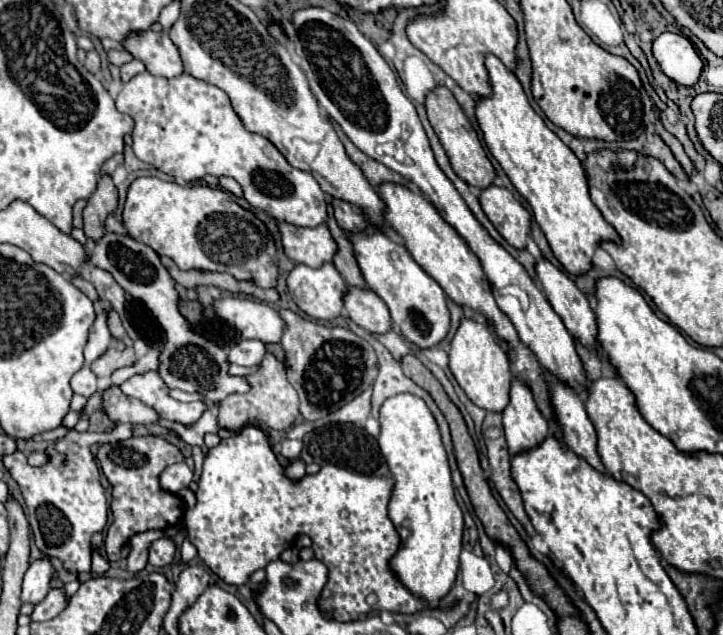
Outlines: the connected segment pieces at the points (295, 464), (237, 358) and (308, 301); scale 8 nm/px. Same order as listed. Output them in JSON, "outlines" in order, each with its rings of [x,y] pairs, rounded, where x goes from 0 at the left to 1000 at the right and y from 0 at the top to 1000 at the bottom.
{"outlines":[[[[409,723],[393,737],[393,745],[400,754],[412,756],[423,746],[423,731],[418,723]]],[[[335,534],[332,540],[326,540],[318,553],[315,553],[315,565],[326,575],[337,575],[337,578],[346,578],[346,575],[354,575],[362,569],[368,550],[365,550],[365,540],[362,537],[354,537],[354,534]]],[[[448,414],[440,424],[426,417],[409,417],[398,433],[398,455],[407,477],[432,502],[465,502],[476,487],[476,461],[481,461],[479,443],[465,430],[459,414]]]]}

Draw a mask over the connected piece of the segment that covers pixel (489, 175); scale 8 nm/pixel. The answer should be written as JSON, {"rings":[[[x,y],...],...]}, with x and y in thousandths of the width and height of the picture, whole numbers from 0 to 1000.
{"rings":[[[603,137],[589,153],[589,175],[592,175],[592,187],[595,187],[603,213],[609,216],[611,231],[617,235],[617,244],[620,244],[631,276],[636,282],[642,282],[647,291],[653,291],[653,294],[658,294],[664,301],[672,298],[675,291],[680,291],[680,285],[686,279],[686,269],[683,269],[678,250],[672,247],[672,238],[669,238],[669,231],[667,231],[667,225],[661,219],[661,209],[656,206],[650,187],[636,172],[628,150],[617,137]]]}

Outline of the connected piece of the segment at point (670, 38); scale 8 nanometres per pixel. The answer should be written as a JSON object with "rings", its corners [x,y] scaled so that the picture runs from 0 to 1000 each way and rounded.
{"rings":[[[916,52],[902,71],[902,83],[913,109],[938,134],[954,137],[968,124],[974,109],[971,90],[946,55]]]}

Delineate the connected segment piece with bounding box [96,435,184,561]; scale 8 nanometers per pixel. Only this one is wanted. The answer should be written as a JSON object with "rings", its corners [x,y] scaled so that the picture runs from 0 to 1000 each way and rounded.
{"rings":[[[202,685],[202,688],[180,688],[174,694],[169,694],[166,701],[138,701],[136,707],[136,726],[138,735],[147,748],[147,754],[155,761],[155,811],[158,820],[147,839],[147,852],[144,852],[144,868],[149,874],[152,883],[163,883],[169,861],[174,858],[174,852],[194,839],[194,836],[205,836],[205,833],[232,833],[246,827],[246,820],[254,811],[254,792],[241,783],[232,773],[221,770],[219,751],[224,745],[224,739],[230,739],[232,732],[241,732],[246,726],[254,726],[254,717],[249,713],[249,707],[238,698],[232,698],[224,688],[213,688],[213,685]]]}

